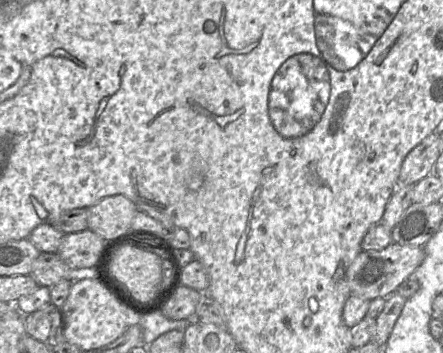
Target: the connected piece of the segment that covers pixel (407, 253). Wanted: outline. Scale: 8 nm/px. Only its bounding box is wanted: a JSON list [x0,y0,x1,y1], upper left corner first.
[347,243,424,300]

